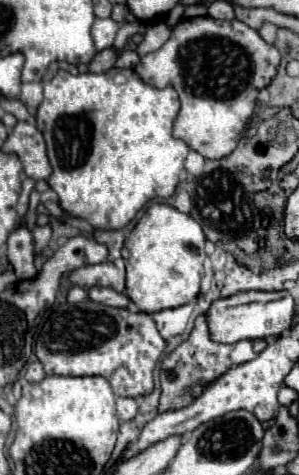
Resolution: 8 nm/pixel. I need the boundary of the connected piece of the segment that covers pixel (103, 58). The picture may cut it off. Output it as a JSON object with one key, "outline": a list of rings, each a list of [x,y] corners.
{"outline":[[[112,46],[104,48],[104,50],[96,52],[96,56],[88,64],[88,68],[90,68],[90,72],[106,72],[106,70],[110,70],[110,66],[114,66],[116,58],[118,58],[118,50],[116,48],[112,48]]]}

